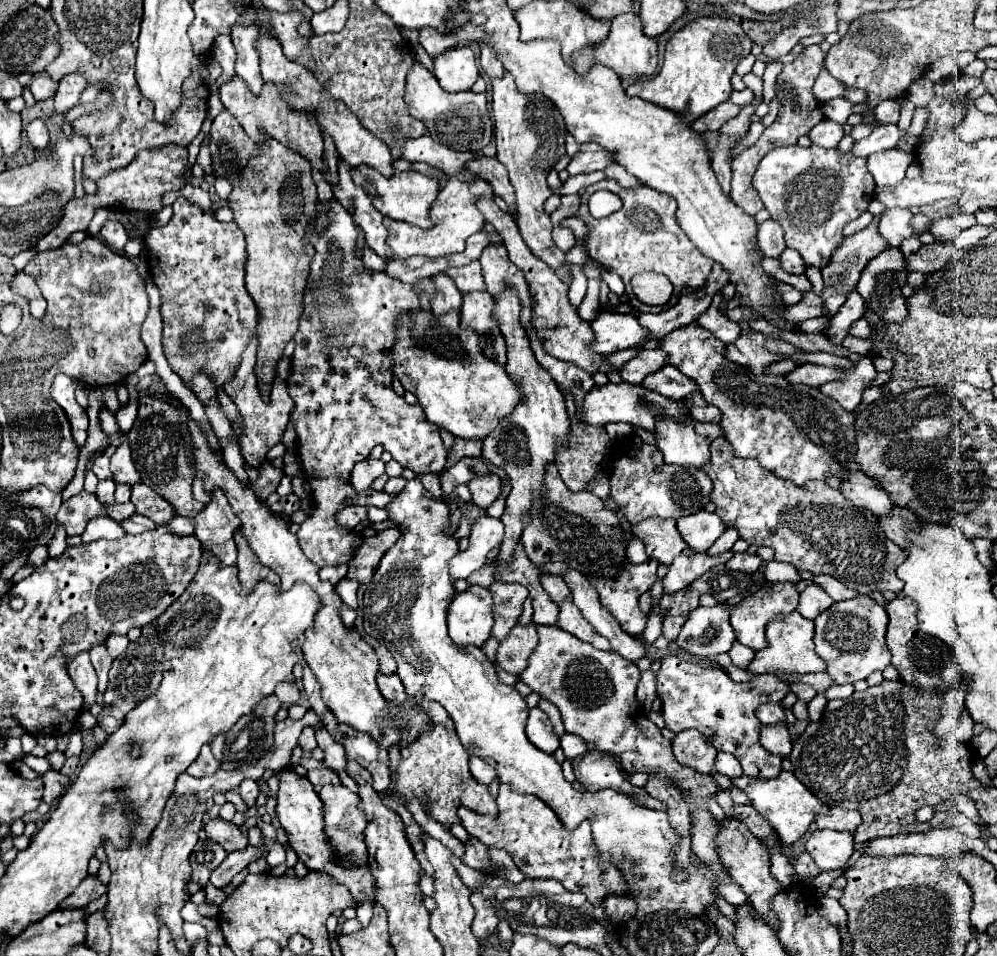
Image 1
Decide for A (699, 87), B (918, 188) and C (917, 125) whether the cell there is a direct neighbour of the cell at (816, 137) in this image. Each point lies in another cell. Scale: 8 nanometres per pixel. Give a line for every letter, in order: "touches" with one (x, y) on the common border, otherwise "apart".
A: apart
B: apart
C: apart

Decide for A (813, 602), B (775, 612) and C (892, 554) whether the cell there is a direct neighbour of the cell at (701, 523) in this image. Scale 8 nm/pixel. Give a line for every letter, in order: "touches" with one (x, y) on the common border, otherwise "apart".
A: apart
B: apart
C: touches (721, 519)

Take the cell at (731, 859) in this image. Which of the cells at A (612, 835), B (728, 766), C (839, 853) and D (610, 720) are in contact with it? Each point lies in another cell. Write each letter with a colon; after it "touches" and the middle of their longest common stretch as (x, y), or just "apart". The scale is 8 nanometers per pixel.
A: touches (740, 887)
B: apart
C: apart
D: touches (717, 847)

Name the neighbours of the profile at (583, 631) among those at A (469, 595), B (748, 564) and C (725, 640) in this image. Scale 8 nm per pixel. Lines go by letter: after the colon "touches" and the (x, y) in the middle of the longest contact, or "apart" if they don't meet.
A: apart
B: apart
C: apart

